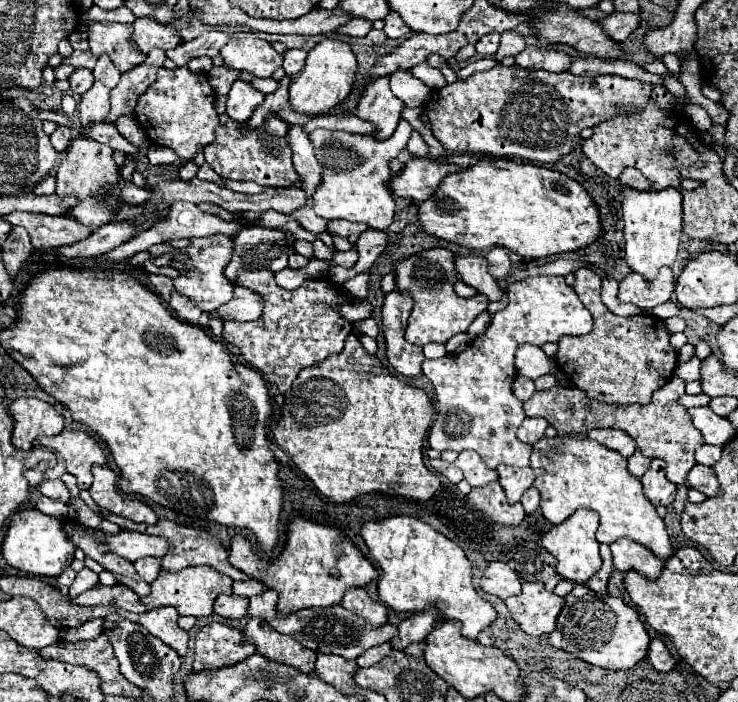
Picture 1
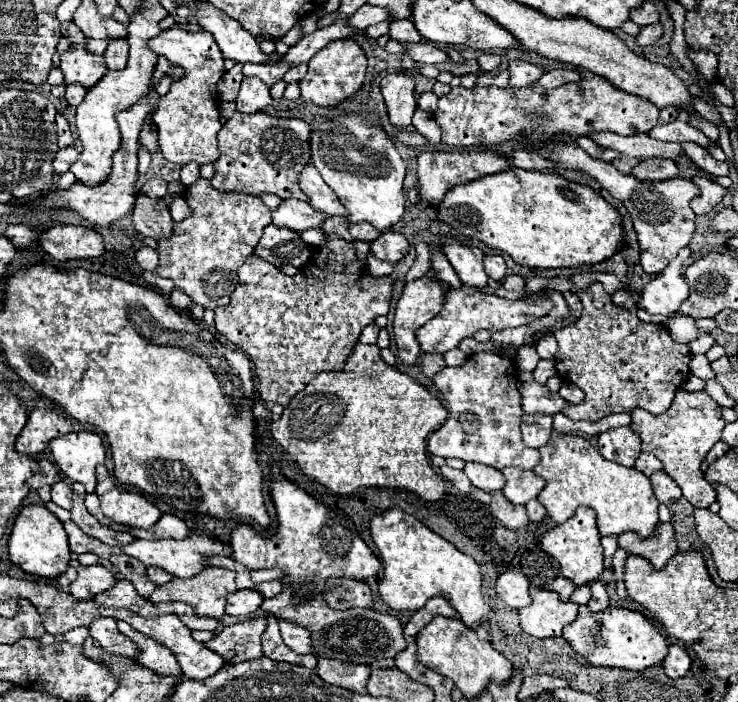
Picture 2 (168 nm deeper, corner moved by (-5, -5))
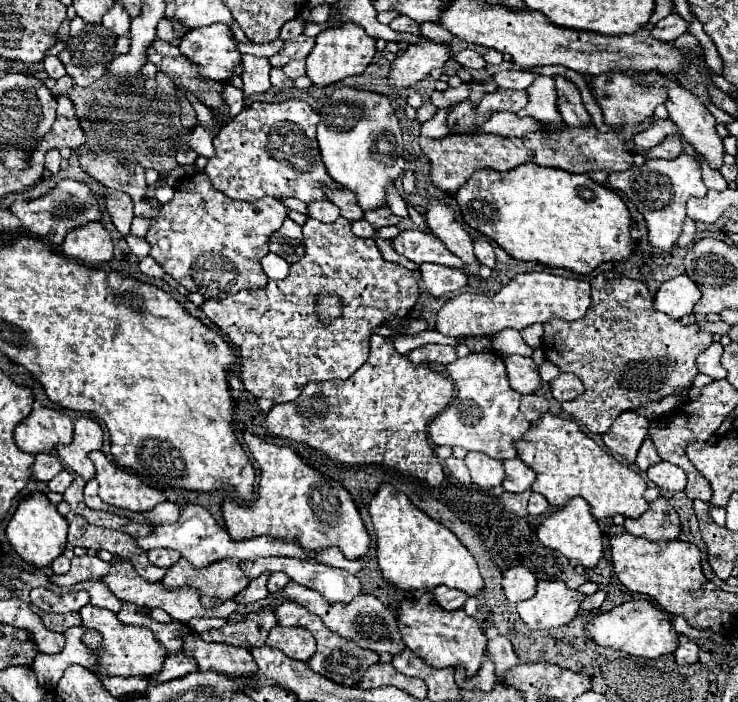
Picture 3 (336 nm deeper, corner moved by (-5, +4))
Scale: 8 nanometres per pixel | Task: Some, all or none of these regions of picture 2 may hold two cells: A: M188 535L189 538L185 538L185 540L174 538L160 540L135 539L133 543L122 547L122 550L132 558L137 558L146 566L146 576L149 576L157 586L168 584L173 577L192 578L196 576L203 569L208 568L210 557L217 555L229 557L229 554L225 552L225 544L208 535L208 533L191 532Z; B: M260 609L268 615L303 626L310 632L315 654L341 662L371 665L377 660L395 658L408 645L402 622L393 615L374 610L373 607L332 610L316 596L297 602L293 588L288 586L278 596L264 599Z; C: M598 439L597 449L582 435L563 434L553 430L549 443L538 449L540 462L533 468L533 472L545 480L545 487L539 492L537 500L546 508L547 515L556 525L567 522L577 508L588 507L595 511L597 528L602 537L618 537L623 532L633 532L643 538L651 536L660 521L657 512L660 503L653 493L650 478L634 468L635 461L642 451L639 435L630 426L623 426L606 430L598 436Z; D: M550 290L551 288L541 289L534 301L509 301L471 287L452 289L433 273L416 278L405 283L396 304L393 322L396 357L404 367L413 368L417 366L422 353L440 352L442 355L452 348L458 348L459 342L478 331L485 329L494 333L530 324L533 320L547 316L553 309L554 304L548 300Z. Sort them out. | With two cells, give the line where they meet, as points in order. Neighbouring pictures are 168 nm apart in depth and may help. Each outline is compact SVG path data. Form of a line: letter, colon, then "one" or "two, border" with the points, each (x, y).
A: two, border (146, 567), (148, 565), (157, 565), (173, 576)
B: one
C: two, border (598, 449), (606, 459), (633, 467)
D: two, border (450, 287), (445, 292), (445, 300), (440, 310), (415, 334), (416, 341), (422, 352)

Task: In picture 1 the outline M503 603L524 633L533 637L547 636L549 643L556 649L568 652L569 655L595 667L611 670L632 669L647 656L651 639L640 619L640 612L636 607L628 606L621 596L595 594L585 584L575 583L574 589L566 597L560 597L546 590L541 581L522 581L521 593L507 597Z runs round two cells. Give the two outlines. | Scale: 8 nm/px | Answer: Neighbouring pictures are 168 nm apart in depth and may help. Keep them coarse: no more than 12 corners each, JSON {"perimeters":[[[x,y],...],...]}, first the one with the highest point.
{"perimeters":[[[522,581],[503,600],[533,637],[555,630],[565,599],[541,581]],[[575,583],[556,649],[611,670],[645,660],[650,636],[621,596]]]}

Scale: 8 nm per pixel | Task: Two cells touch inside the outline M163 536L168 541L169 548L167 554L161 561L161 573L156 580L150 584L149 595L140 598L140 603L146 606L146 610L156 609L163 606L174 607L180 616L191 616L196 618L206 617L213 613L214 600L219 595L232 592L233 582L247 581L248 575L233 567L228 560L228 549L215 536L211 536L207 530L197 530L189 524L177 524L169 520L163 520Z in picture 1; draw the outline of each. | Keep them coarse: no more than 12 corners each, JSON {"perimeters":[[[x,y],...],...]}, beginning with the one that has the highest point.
{"perimeters":[[[163,520],[168,541],[161,570],[208,566],[233,582],[228,549],[207,530]],[[212,567],[161,570],[140,598],[146,610],[213,613],[233,580]]]}

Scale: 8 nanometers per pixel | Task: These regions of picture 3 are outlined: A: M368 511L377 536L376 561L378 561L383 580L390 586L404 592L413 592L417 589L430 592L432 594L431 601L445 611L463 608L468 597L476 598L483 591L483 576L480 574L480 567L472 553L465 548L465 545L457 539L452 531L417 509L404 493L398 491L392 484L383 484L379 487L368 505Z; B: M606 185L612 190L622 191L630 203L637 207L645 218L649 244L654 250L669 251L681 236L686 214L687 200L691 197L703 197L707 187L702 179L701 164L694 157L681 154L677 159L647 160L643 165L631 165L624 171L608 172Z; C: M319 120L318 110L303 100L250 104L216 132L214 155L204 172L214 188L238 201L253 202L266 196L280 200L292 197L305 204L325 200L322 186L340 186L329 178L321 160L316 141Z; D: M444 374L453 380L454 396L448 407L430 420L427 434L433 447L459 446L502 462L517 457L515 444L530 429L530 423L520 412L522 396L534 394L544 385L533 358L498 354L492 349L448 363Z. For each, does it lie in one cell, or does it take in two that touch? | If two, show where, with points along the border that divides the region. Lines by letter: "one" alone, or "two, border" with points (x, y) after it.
A: two, border (429, 591), (439, 584), (444, 584), (462, 590), (468, 596)
B: one
C: one
D: two, border (500, 354), (503, 359), (508, 382), (521, 396)

